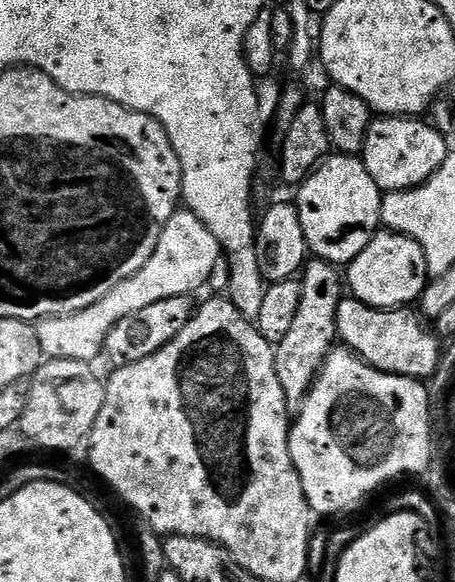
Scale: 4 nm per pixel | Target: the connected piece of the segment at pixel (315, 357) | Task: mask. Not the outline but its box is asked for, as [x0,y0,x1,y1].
[275,256,343,408]

